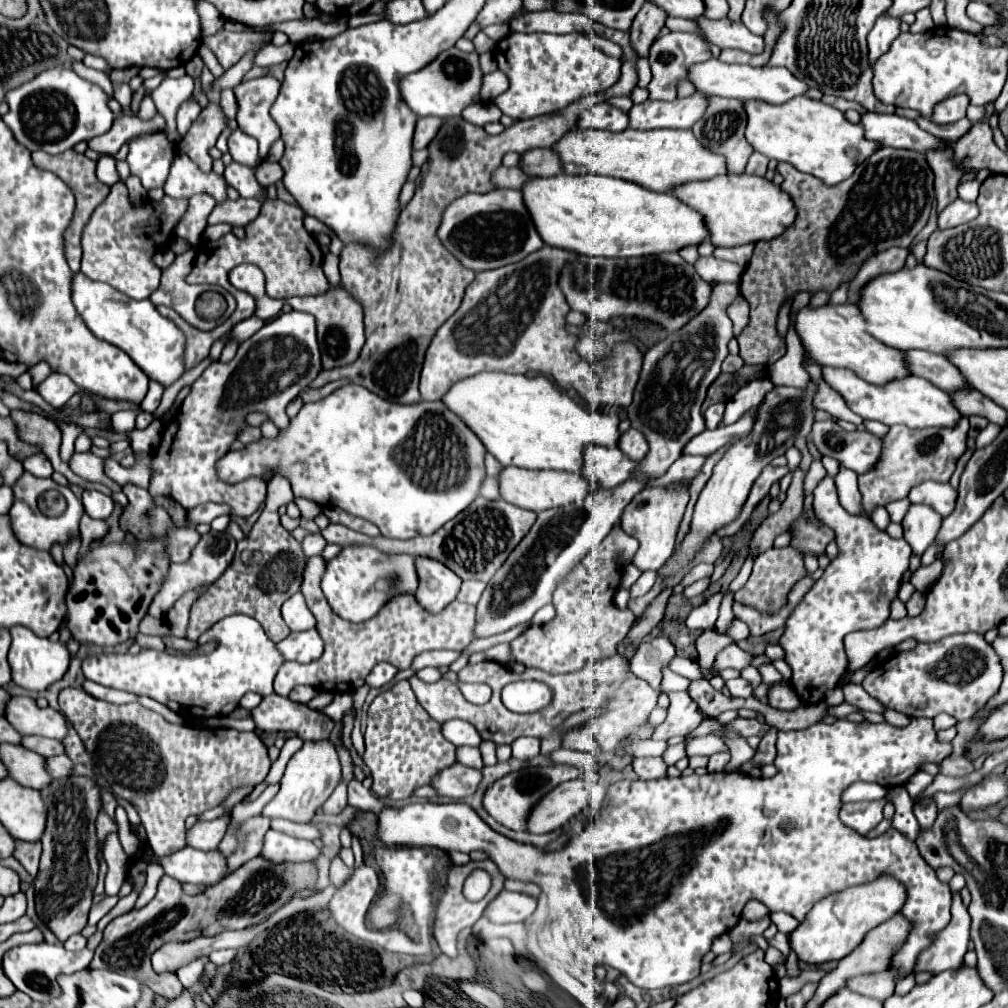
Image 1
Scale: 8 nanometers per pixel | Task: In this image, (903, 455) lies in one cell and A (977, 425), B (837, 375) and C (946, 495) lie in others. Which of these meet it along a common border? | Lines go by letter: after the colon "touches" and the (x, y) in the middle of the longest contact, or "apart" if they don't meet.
A: touches (968, 427)
B: touches (905, 426)
C: touches (924, 482)

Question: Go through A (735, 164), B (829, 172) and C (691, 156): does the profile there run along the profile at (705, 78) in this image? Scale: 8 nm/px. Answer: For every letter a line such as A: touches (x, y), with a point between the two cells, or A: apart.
A: touches (725, 97)
B: touches (773, 103)
C: apart

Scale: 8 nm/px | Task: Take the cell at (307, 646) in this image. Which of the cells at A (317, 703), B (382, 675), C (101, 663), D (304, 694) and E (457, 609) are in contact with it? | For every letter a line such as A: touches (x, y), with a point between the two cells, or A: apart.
A: apart
B: apart
C: touches (280, 652)
D: apart
E: touches (316, 658)

